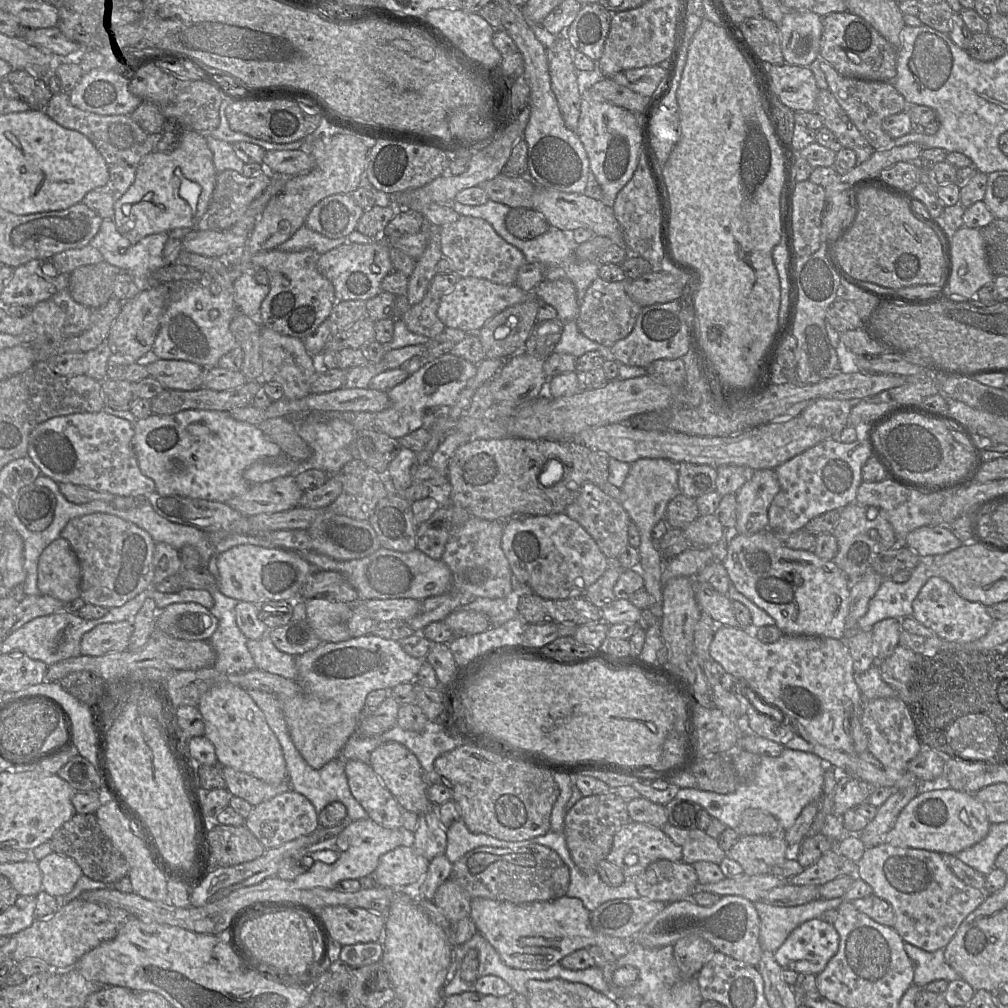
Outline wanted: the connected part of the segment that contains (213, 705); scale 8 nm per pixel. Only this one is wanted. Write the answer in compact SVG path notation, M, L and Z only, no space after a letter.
M230 683L215 686L200 698L197 708L204 720L204 736L214 745L219 766L234 768L271 785L279 785L288 780L281 745L267 724L264 713L246 690Z

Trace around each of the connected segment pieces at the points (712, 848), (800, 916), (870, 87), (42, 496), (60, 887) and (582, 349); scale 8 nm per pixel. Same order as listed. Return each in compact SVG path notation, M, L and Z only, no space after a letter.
M667 823L663 832L677 845L682 847L682 861L693 864L708 861L719 864L727 853L719 846L717 839L700 829L682 829Z
M843 898L817 899L803 905L782 907L763 900L755 902L760 919L760 943L774 953L789 934L802 923L819 918L827 910L836 910Z
M820 59L820 68L825 74L828 89L872 148L889 150L895 147L894 139L883 130L882 122L890 115L906 111L908 103L895 89L892 82L871 82L845 77L822 59Z
M31 484L11 499L17 516L28 530L43 531L53 522L56 498L48 488Z
M52 852L38 862L42 874L42 890L53 897L69 894L83 872L77 862Z
M575 320L566 322L561 339L555 347L555 352L571 354L578 359L590 351L599 351L606 360L614 359L611 348L583 335Z

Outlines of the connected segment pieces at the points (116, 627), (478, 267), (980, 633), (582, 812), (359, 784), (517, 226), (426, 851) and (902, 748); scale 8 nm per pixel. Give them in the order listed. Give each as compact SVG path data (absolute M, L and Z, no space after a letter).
M131 622L100 624L81 639L82 655L102 656L108 653L125 651L129 647L134 628Z
M461 215L460 218L440 228L444 257L449 258L460 277L476 277L492 282L516 284L518 271L527 261L521 250L506 242L493 226L482 218Z
M931 576L912 603L912 617L933 630L938 637L960 644L971 643L983 637L995 620L984 605L962 598L946 580Z
M615 792L582 797L564 819L564 835L575 864L585 873L598 872L599 862L612 848L614 835L630 821L627 802Z
M348 760L345 773L353 797L369 818L387 829L402 828L403 808L384 786L370 764Z
M512 208L506 217L506 226L522 240L534 239L551 228L548 220L533 208Z
M438 807L426 814L418 815L418 826L412 833L413 847L429 861L434 857L445 854L447 833L438 818Z
M862 696L861 724L869 737L868 752L885 767L906 772L907 766L921 751L909 706L899 697L864 700Z

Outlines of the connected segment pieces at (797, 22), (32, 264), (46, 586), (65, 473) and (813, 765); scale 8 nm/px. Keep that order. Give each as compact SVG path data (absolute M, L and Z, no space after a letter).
M789 11L779 24L786 64L809 67L820 54L823 18L810 11Z
M52 257L34 259L14 268L1 293L1 305L33 308L65 289L69 289L69 275L57 272Z
M59 537L41 553L37 568L37 589L63 603L80 597L81 571L69 542Z
M103 411L70 414L54 417L38 424L30 433L27 455L43 475L52 478L57 483L68 482L98 492L147 498L150 494L156 492L155 483L151 478L145 476L139 468L132 445L133 436L133 423L126 419Z
M785 748L778 757L761 756L753 780L750 783L740 783L734 793L718 794L694 788L680 788L677 797L700 805L712 818L735 830L741 824L742 814L746 809L759 809L773 815L786 831L792 827L807 805L820 800L825 768L826 763L817 755Z

